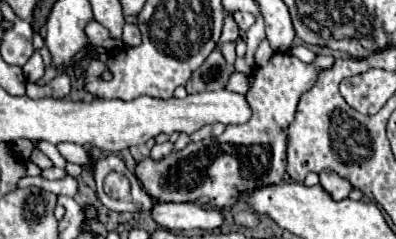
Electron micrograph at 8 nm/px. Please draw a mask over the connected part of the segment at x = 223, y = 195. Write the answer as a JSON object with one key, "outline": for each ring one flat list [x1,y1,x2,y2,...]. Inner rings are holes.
{"outline":[[282,52,274,54,268,60,268,64,260,66,252,76,252,84,248,90,248,106,252,108,252,118,240,126,226,126,226,130,220,136,216,136,214,140,206,138,200,142,190,142,186,148,182,148,178,152,174,150,160,160,154,160,148,156,148,158,136,162,134,170,136,170,136,176,140,178,142,188,156,202,206,200,212,208,222,210,222,208,236,206,242,200,242,194,250,194,264,186,280,184,282,176,286,172,286,130,288,130,290,122,294,120,298,98,300,98,300,94,308,92,316,84,318,74,326,68,330,68,330,56,324,56,324,54,318,54,312,64,304,64,292,54,282,54]]}

